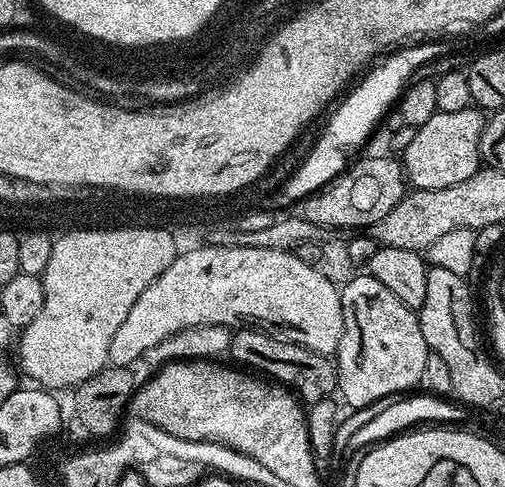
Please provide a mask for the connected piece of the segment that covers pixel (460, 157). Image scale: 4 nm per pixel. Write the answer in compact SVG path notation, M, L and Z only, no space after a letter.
M474 106L465 110L435 112L425 126L415 129L413 142L405 146L401 153L406 183L417 189L444 188L465 182L465 178L478 172L481 167L479 143L484 123L484 113Z

